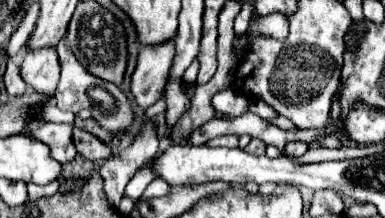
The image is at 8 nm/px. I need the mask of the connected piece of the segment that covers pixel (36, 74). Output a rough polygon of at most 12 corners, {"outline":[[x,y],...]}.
{"outline":[[54,48],[24,52],[22,80],[54,98],[60,62]]}

